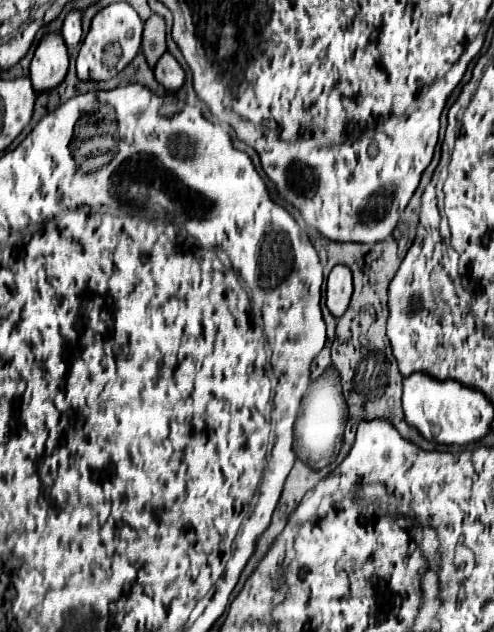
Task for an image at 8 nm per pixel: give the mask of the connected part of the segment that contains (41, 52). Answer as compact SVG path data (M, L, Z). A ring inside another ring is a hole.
M47 33L35 49L29 79L37 91L47 91L65 79L67 67L69 51L61 33Z

